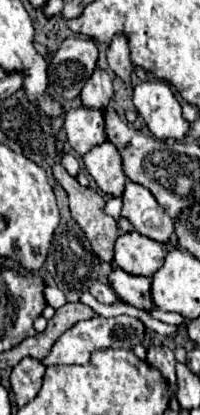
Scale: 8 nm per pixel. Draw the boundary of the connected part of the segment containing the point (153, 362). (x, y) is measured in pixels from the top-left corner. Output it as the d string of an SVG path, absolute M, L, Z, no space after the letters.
M153 346L147 350L147 364L157 368L167 384L175 384L175 356L167 346Z

